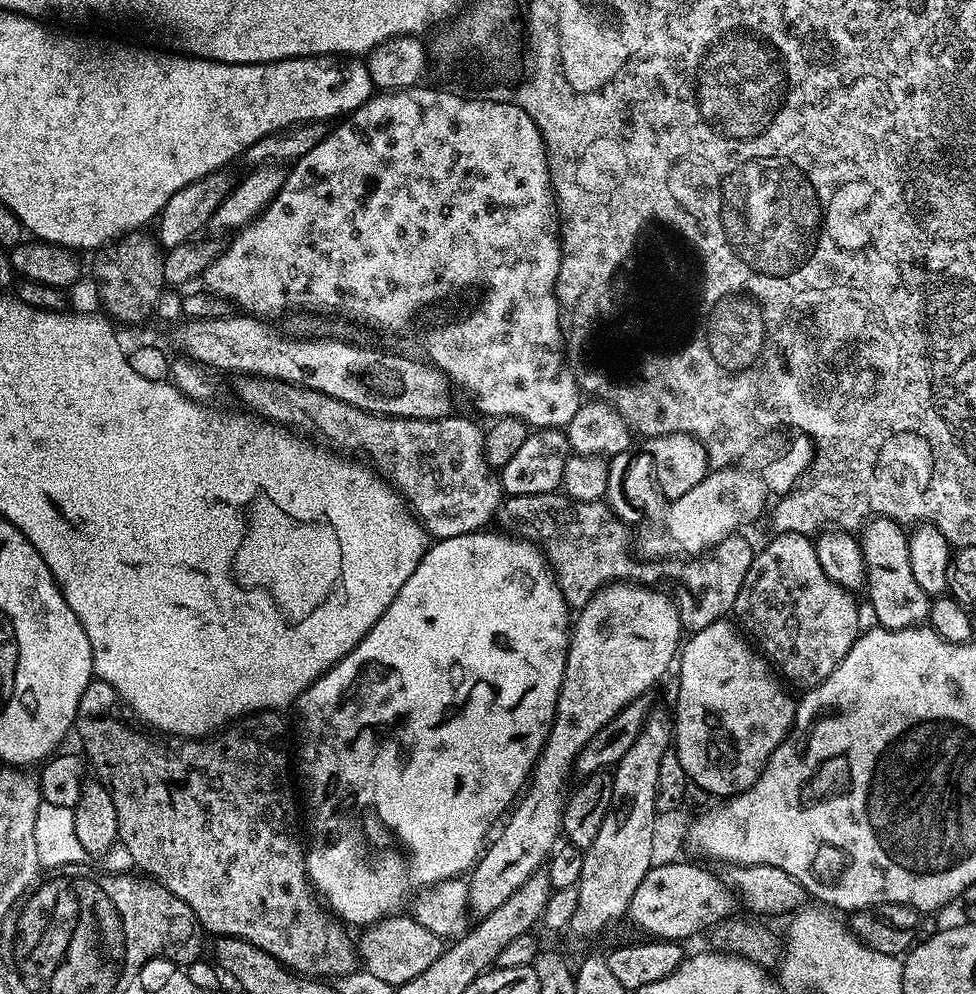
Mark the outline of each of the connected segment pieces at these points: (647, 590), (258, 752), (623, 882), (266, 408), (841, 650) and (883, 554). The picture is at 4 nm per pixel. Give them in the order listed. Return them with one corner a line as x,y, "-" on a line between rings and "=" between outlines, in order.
613,582
599,588
590,602
579,609
577,616
580,617
577,620
575,617
570,632
566,670
548,740
536,760
522,799
503,821
500,837
485,847
467,877
468,907
476,911
477,917
498,910
557,847
566,803
564,783
568,774
573,773
576,756
586,742
625,706
650,691
667,674
671,664
673,667
682,647
680,611
669,593
667,596
652,588
655,587
640,582
=
93,678
82,694
82,702
78,702
74,732
80,735
80,744
85,752
83,755
86,760
88,755
88,760
96,771
93,772
95,779
104,784
110,798
114,798
114,810
118,813
119,843
124,843
129,858
141,868
139,871
147,874
166,890
170,890
170,894
182,898
182,902
186,902
186,906
190,906
190,910
196,916
196,924
208,932
213,932
213,937
237,936
240,940
249,940
254,946
266,950
266,954
274,957
279,964
284,964
305,978
339,978
357,972
357,945
353,937
352,940
348,937
349,929
322,903
321,897
308,878
305,845
302,840
300,844
299,838
292,833
292,827
296,824
296,796
292,793
292,780
288,777
288,756
284,753
283,742
280,741
288,732
287,722
280,717
283,715
276,710
257,712
247,722
237,723
223,734
216,734
199,742
184,742
181,743
184,744
181,748
167,748
164,744
144,740
142,733
135,732
126,721
119,720
121,704
120,695
106,681
=
664,712
647,713
640,733
634,738
634,746
622,754
620,761
614,765
614,798
610,798
610,810
606,810
606,818
602,818
602,827
598,830
598,838
589,848
584,849
582,862
582,878
576,885
577,910
570,923
571,931
580,936
592,936
595,932
612,924
620,915
628,912
630,902
634,898
634,890
642,883
642,878
653,867
651,850
653,849
654,822
657,816
656,791
658,790
658,766
662,766
662,754
666,754
674,744
674,724
=
240,374
233,380
236,381
233,382
232,388
236,391
237,398
244,402
245,405
243,404
243,407
247,409
249,413
270,420
273,423
285,425
293,430
299,430
304,434
308,434
308,431
313,428
314,431
325,436
325,438
329,440
327,443
331,445
333,449
343,450
348,454
360,454
356,452
365,452
368,456
377,456
377,458
380,459
380,464
378,463
379,471
391,481
396,491
408,501
409,507
415,512
417,518
420,519
420,523
423,524
424,528
428,531
429,537
435,538
436,540
458,538
458,534
470,534
471,532
487,529
489,525
491,525
488,523
490,523
492,519
494,521
497,519
498,513
502,507
501,477
498,475
497,469
487,460
487,455
484,452
485,429
483,427
479,428
474,421
467,420
466,417
459,416
459,414
443,416
437,420
402,420
390,416
378,416
371,412
358,410
354,406
350,406
338,398
330,398
318,390
310,390
309,388
301,386
301,384
291,384
285,380
278,380
275,376
251,376
249,374
=
781,532
773,535
773,537
773,540
770,541
761,552
759,549
752,557
752,565
746,574
746,578
742,582
742,590
738,590
734,616
738,621
739,627
754,641
755,647
775,665
779,675
783,677
789,685
801,684
801,689
807,690
814,687
816,684
821,684
822,681
836,669
838,662
842,662
842,658
850,650
850,646
854,646
854,642
859,638
862,629
858,626
858,600
852,597
855,595
853,595
849,589
838,586
838,582
826,578
826,570
822,570
822,566
818,562
815,543
813,543
809,537
803,536
802,534
794,534
793,532
=
873,516
859,529
858,539
864,559
867,603
874,606
876,623
882,628
913,628
927,621
930,597
918,586
910,570
908,532
899,520

